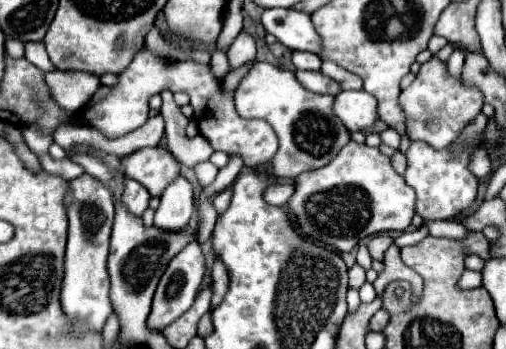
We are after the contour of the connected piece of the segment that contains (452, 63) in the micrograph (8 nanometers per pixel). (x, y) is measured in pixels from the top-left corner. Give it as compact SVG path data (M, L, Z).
M455 48L453 54L449 56L449 60L445 62L447 64L447 72L451 72L453 78L459 78L461 76L461 68L463 68L463 62L465 62L465 52Z

